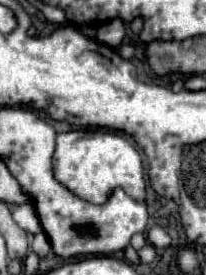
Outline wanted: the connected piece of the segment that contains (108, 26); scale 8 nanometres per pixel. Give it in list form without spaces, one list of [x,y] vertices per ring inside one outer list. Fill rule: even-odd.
[[[119,18],[109,20],[97,28],[97,40],[101,44],[109,44],[113,48],[117,48],[121,44],[123,36],[125,36],[125,28],[123,28],[123,22]]]

